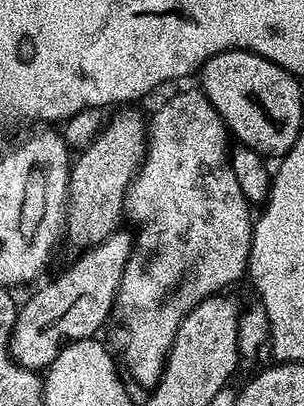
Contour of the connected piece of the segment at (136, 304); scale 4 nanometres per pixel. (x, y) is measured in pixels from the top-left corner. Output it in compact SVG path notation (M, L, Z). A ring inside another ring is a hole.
M200 89L194 91L181 91L178 95L173 95L157 112L153 119L147 123L147 150L145 160L141 163L141 168L137 170L137 176L129 183L129 188L125 194L124 218L129 219L141 230L141 239L145 244L140 244L139 251L149 255L149 263L140 263L137 257L130 257L127 265L123 269L121 284L117 289L117 299L115 302L116 314L121 314L121 323L125 326L125 363L129 366L129 375L144 389L152 389L161 380L161 374L165 368L165 357L169 354L171 345L175 341L175 333L183 321L183 317L190 311L195 304L207 299L211 295L224 292L225 287L229 287L240 275L246 274L249 266L249 254L251 253L251 241L253 240L254 216L249 216L251 204L246 199L243 189L239 189L239 181L235 181L235 169L231 162L231 136L226 128L224 121L219 117L215 105L211 105L205 92Z

